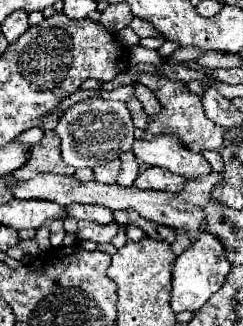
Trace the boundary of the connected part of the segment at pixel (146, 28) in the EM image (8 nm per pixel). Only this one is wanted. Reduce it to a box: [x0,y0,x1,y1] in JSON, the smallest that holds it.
[130,18,160,38]

